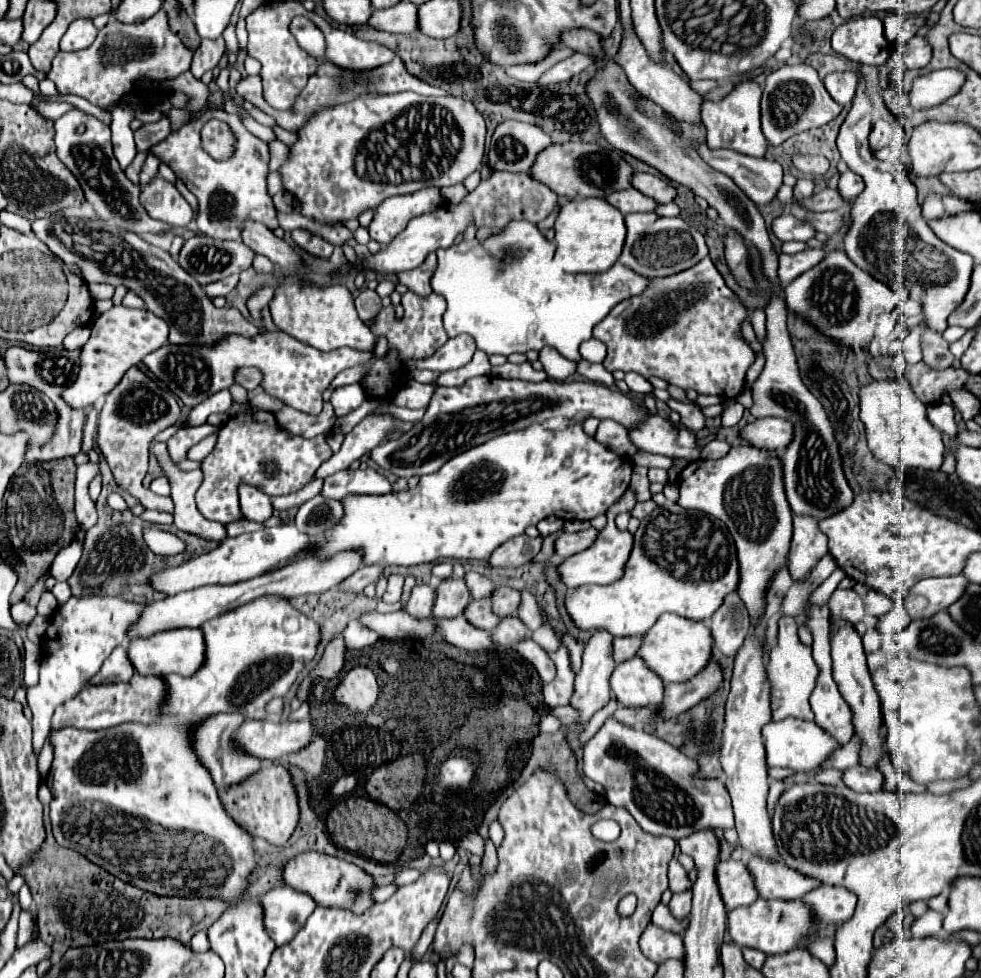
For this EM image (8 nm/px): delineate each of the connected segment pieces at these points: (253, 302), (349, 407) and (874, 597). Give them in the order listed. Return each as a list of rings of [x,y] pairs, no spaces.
[[[269,287],[259,289],[259,291],[257,291],[249,301],[247,301],[247,307],[249,307],[249,311],[251,311],[253,319],[257,319],[257,317],[259,317],[259,309],[261,309],[261,307],[265,307],[269,301],[271,301],[271,289],[269,289]]]
[[[361,383],[337,387],[331,395],[331,405],[335,407],[335,415],[341,417],[341,415],[355,411],[365,401],[365,397],[367,397],[367,393],[365,393]]]
[[[871,589],[871,591],[867,593],[867,597],[865,597],[865,607],[867,607],[867,613],[869,613],[869,615],[881,617],[881,615],[889,613],[891,601],[889,601],[885,595],[881,595],[879,591],[873,591],[873,589]]]

